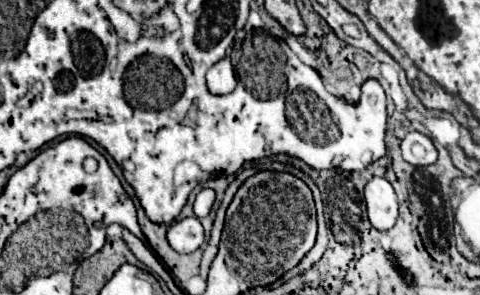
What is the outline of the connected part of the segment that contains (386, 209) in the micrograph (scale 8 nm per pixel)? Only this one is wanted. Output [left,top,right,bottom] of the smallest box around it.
[364,176,398,230]

